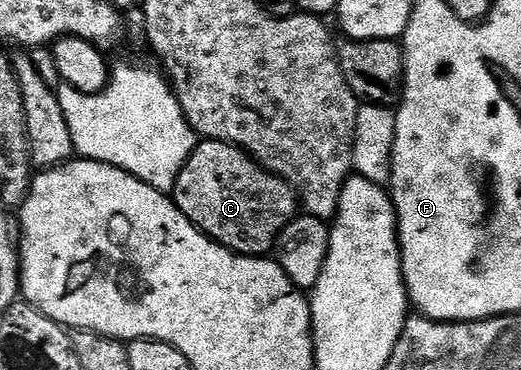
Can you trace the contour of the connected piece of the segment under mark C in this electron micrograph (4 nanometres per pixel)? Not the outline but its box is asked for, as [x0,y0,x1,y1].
[172,140,300,256]

